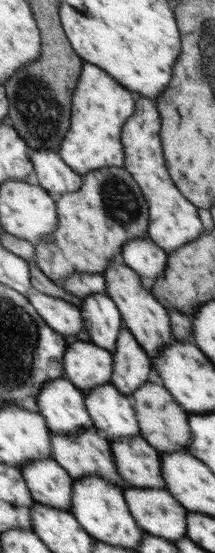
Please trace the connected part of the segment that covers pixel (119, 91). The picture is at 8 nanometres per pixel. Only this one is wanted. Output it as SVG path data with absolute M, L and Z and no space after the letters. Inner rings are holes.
M83 61L81 76L72 89L71 112L67 140L57 152L79 176L103 167L121 167L123 147L121 130L125 120L133 114L133 96L118 81L94 64Z

